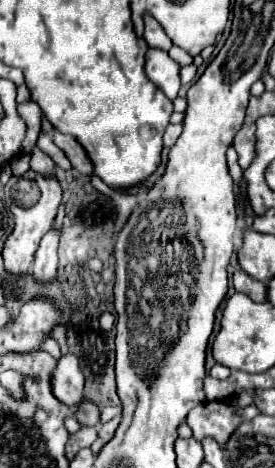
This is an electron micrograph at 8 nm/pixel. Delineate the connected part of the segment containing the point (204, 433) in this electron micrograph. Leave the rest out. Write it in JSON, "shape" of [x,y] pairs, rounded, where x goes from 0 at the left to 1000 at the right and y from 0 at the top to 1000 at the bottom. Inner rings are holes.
{"shape":[[[891,833],[833,855],[745,859],[738,868],[724,868],[724,876],[702,872],[680,889],[680,906],[702,919],[702,936],[731,944],[738,936],[767,932],[775,940],[796,944],[804,957],[818,957],[833,932],[847,932],[847,923],[884,902],[862,876],[920,863],[920,846],[927,846],[920,833]]]}

